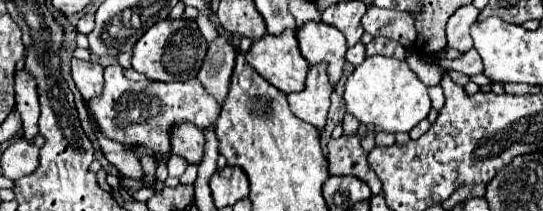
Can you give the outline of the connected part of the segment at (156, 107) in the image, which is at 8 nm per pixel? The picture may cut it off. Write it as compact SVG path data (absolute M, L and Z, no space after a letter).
M117 62L105 68L105 86L97 98L91 98L89 112L99 124L101 132L107 138L113 138L121 144L147 148L151 158L157 162L155 178L165 182L168 177L167 158L171 156L171 130L183 122L195 124L199 130L213 128L221 112L221 106L213 96L209 96L199 80L187 82L131 82L123 76Z

